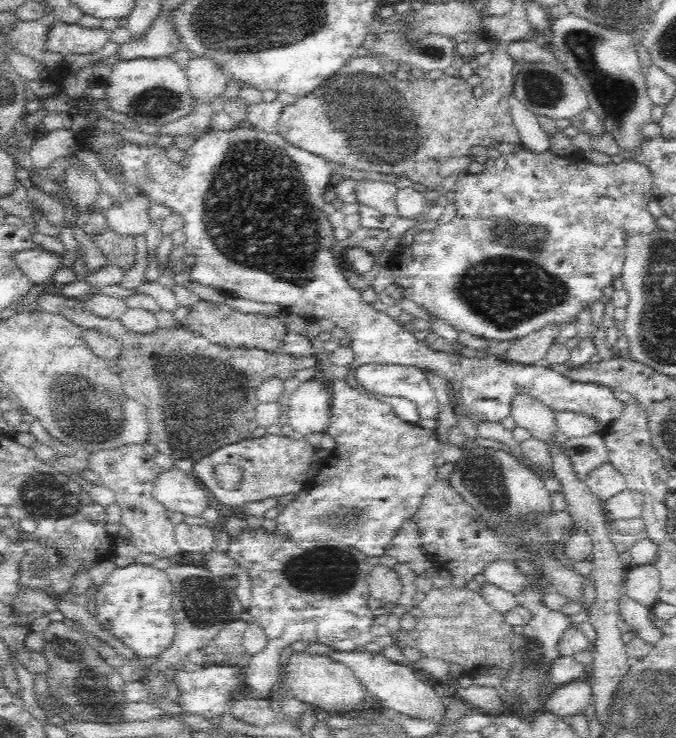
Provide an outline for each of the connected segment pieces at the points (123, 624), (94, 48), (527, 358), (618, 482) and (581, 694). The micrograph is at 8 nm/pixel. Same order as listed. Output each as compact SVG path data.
M150 564L117 567L95 594L96 618L108 633L121 638L142 658L159 657L175 637L171 587L166 572Z
M56 22L50 29L46 47L53 52L68 54L92 54L99 52L108 41L111 31L104 28L88 28L80 23Z
M548 327L539 333L511 342L506 352L498 356L506 363L536 365L541 364L548 349L553 346L560 327Z
M610 463L600 464L583 480L584 487L604 504L627 487L620 471Z
M586 680L575 681L562 687L546 702L546 710L556 716L576 716L585 714L586 708L593 702L593 691Z

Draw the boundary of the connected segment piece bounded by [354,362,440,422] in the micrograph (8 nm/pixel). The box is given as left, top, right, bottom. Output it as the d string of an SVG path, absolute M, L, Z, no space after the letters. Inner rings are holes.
M362 362L354 368L354 378L358 383L367 389L368 394L387 399L391 396L406 398L414 402L418 411L418 420L434 420L438 422L440 410L438 409L438 399L432 386L427 380L422 378L420 368L411 364L386 364L384 362Z

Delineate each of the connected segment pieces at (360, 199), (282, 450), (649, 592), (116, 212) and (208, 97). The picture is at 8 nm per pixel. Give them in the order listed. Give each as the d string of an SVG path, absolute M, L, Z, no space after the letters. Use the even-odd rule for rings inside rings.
M362 179L358 181L357 203L368 205L384 214L396 213L395 199L399 192L394 183Z
M266 434L262 437L244 439L221 446L218 450L201 458L193 466L192 474L204 484L217 507L228 506L235 510L238 506L244 506L246 503L256 502L268 496L282 496L303 490L310 483L306 472L318 466L316 454L318 449L304 439L295 440L284 435ZM225 464L241 468L240 482L231 491L222 488L216 480L216 467Z
M654 564L632 565L626 567L623 577L626 595L648 608L652 608L660 591L659 571Z
M129 198L121 206L106 209L107 227L112 232L127 237L140 236L150 230L152 219L148 217L149 198Z
M191 54L187 65L190 91L196 95L198 104L212 101L219 96L227 86L228 77L224 75L220 64L206 55Z

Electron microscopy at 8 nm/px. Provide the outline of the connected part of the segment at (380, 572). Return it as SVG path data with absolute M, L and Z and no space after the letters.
M376 565L371 568L367 577L370 597L383 605L399 603L402 596L402 582L393 568Z

